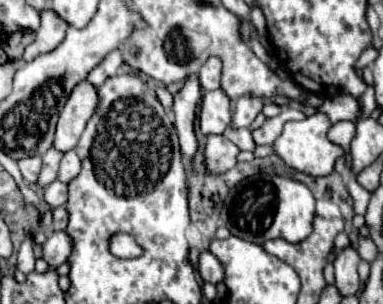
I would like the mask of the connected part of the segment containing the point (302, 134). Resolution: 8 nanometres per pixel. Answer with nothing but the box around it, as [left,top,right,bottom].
[272,111,344,177]

